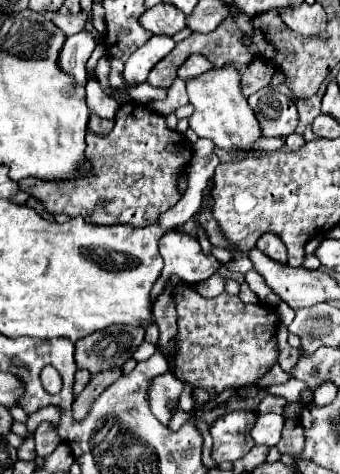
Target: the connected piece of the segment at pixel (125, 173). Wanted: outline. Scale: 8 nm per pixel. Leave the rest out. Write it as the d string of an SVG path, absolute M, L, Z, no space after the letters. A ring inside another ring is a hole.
M133 100L123 102L115 116L115 128L109 134L95 134L89 130L85 140L87 140L85 156L93 162L95 174L89 174L89 178L83 178L83 182L59 184L59 182L45 182L39 178L27 178L19 182L21 190L29 192L31 196L37 196L45 204L49 214L59 214L59 212L67 216L81 214L91 224L129 224L135 228L145 228L157 224L159 216L181 200L183 194L179 192L179 180L187 174L187 166L191 164L193 158L193 148L181 132L167 128L165 118L161 114L149 110L141 102Z

